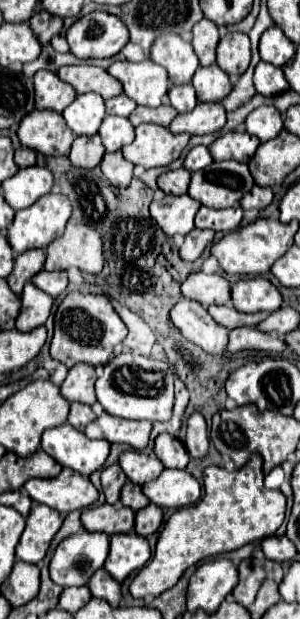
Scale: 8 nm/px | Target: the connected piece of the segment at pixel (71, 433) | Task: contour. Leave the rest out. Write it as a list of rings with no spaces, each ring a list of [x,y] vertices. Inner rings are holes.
[[[69,423],[47,429],[41,437],[41,447],[57,463],[75,469],[81,475],[91,475],[109,457],[109,443],[105,439],[87,439]]]

